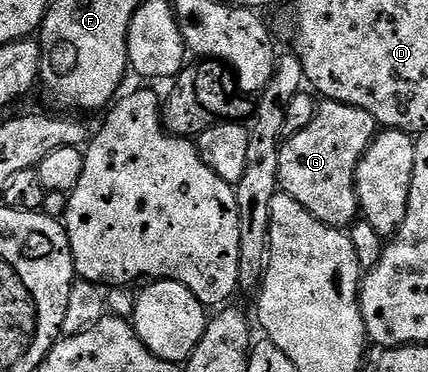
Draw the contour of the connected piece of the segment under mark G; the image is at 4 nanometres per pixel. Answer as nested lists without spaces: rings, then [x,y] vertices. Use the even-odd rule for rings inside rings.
[[[325,100],[323,104],[305,129],[298,130],[292,138],[289,136],[283,142],[280,189],[302,203],[314,219],[332,229],[344,231],[360,213],[356,172],[364,153],[376,138],[378,126],[370,111],[362,111],[341,101]]]

